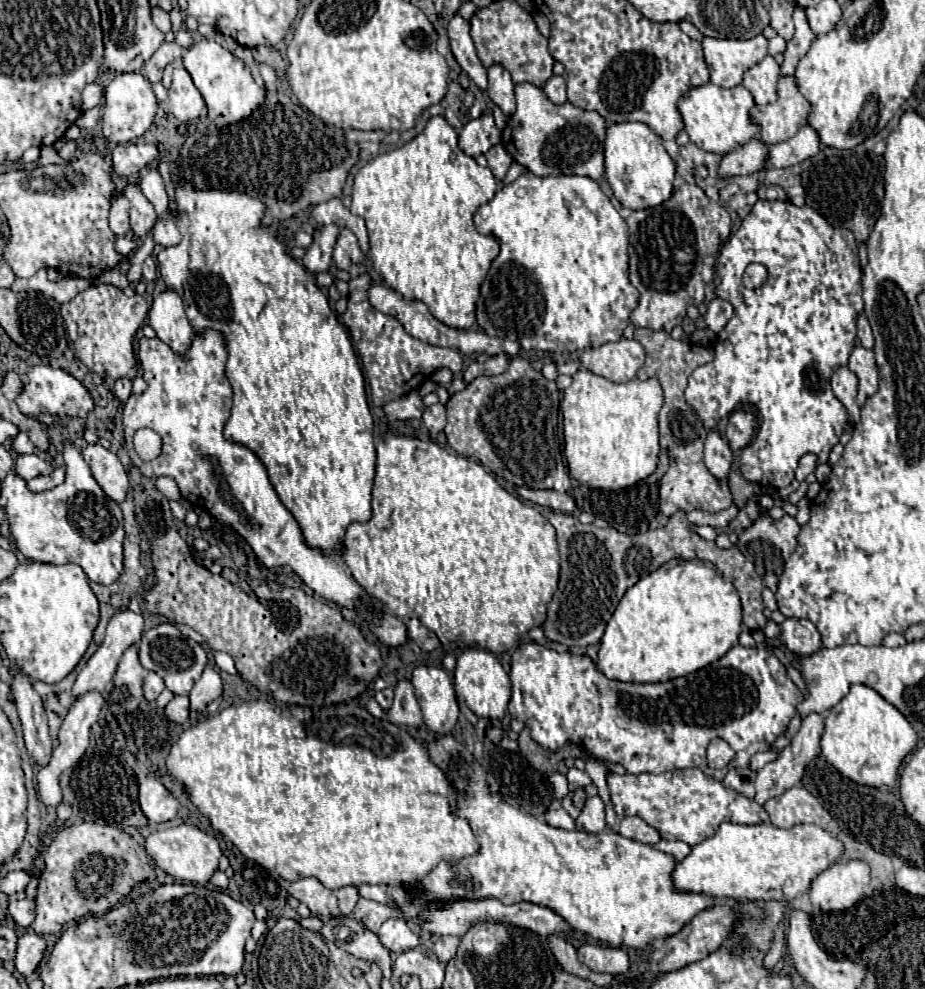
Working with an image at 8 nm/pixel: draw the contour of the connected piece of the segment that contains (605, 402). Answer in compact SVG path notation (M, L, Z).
M580 368L572 376L570 388L563 391L560 402L564 425L564 456L568 462L570 476L580 484L586 484L590 488L602 488L602 490L622 490L648 478L656 470L658 452L660 452L658 414L662 404L664 398L662 398L662 386L658 384L658 378L648 378L644 382L634 378L630 382L616 384L586 368Z

